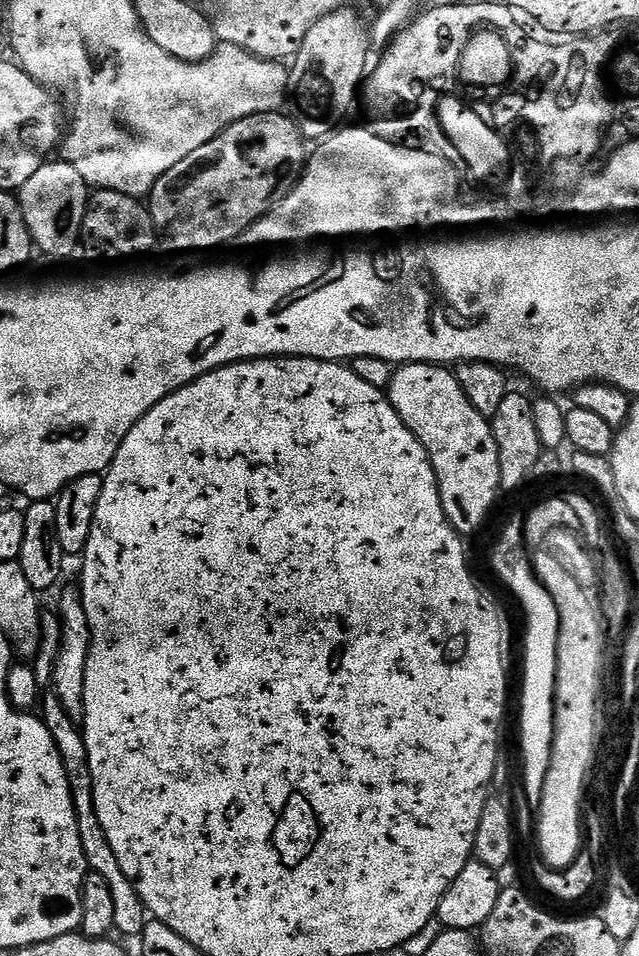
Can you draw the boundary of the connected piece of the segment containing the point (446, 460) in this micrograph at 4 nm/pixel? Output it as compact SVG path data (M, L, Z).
M401 364L393 371L392 381L386 389L388 401L394 406L398 418L422 442L430 462L434 466L434 474L440 491L442 510L452 523L457 533L476 532L488 520L492 507L496 504L496 496L501 495L500 467L498 466L498 442L494 442L494 434L489 417L478 414L470 402L470 398L462 390L455 371L438 364Z

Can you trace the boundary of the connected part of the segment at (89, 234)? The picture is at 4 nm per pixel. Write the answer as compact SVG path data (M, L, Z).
M114 190L97 191L88 201L88 213L84 219L84 235L82 248L85 248L96 260L128 260L131 256L144 256L152 247L158 244L156 223L152 221L152 213L144 208L139 199L126 194L118 194Z

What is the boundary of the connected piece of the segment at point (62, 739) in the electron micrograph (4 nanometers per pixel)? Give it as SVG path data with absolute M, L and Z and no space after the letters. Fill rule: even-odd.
M48 694L42 700L42 719L50 730L54 742L58 746L58 754L62 758L62 766L66 766L66 778L70 782L70 790L74 798L74 810L78 818L78 834L82 838L82 850L91 871L102 874L110 885L110 894L114 894L114 929L124 936L139 938L148 925L150 913L144 907L138 890L126 874L122 874L122 866L118 866L118 858L114 858L114 850L110 850L110 842L106 842L106 830L102 830L102 822L98 822L98 814L94 810L94 790L90 774L90 758L86 754L86 742L81 725L66 714L62 702L54 694Z

